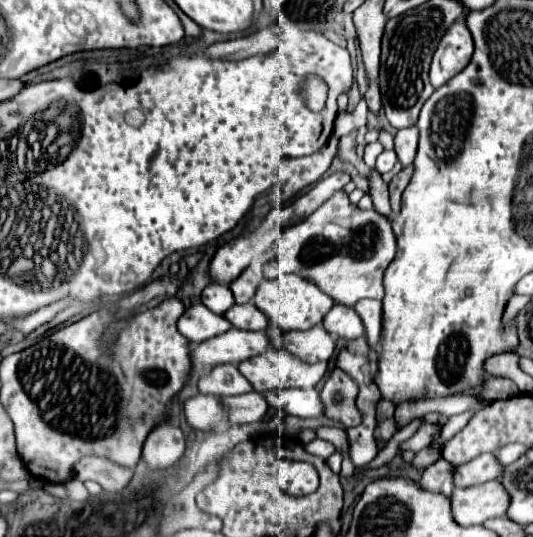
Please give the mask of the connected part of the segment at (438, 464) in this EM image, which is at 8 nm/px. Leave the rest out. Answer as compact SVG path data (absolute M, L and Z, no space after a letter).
M439 459L435 461L433 465L429 465L421 477L421 485L429 491L435 491L435 493L443 493L443 495L451 495L453 489L455 489L455 483L453 483L453 471L455 471L455 465L445 461L445 459Z

